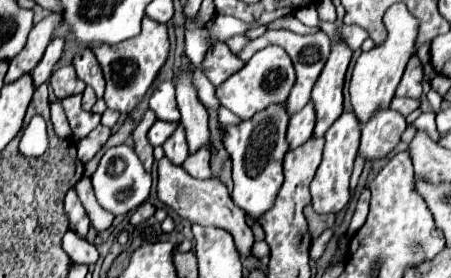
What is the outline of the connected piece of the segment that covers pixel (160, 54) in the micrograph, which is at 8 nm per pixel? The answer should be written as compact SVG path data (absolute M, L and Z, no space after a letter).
M150 17L142 19L142 31L140 31L140 35L136 35L132 39L126 39L118 45L92 45L92 53L96 55L96 59L100 61L100 65L104 69L106 105L110 109L120 111L122 115L132 111L138 105L138 101L144 97L148 87L152 85L160 67L164 65L164 61L168 57L168 49L170 49L168 27L152 21Z

